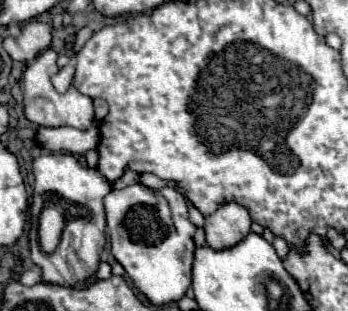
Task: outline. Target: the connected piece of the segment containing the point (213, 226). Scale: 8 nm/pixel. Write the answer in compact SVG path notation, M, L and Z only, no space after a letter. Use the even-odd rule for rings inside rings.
M226 202L214 214L206 216L206 244L216 250L230 248L246 238L250 224L252 218L242 204Z

